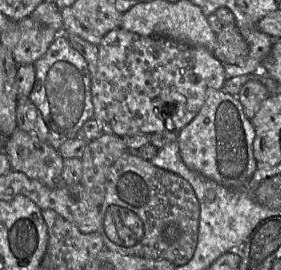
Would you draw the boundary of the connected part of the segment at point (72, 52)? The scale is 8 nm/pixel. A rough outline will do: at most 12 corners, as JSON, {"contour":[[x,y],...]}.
{"contour":[[59,33],[29,95],[51,140],[94,117],[86,59]]}

